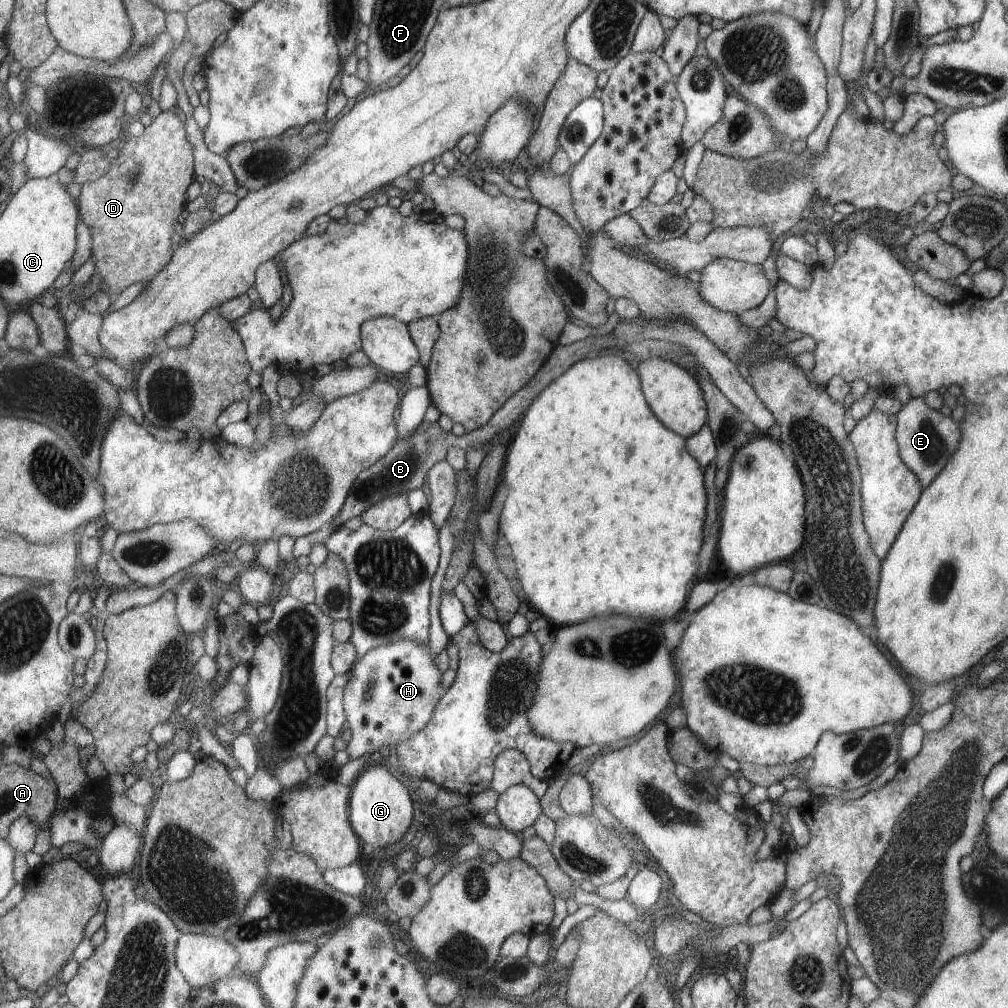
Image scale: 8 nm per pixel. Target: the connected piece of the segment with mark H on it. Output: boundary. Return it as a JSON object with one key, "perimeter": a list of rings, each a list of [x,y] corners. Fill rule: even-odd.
{"perimeter":[[[403,639],[387,643],[368,650],[353,666],[350,677],[343,689],[342,705],[346,714],[345,727],[350,730],[350,739],[345,749],[349,760],[370,754],[377,759],[377,749],[381,746],[402,745],[409,737],[423,728],[430,721],[435,705],[445,690],[439,686],[443,673],[434,663],[435,654],[429,651],[427,644]],[[369,692],[369,698],[363,698]]]}

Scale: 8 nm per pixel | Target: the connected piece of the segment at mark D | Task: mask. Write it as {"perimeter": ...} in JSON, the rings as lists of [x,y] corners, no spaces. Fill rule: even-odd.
{"perimeter":[[[177,106],[167,109],[154,118],[153,122],[138,137],[125,139],[125,146],[113,160],[110,171],[96,181],[82,184],[78,198],[82,224],[94,238],[97,257],[97,273],[101,273],[109,294],[119,294],[135,282],[146,281],[147,285],[161,273],[174,257],[177,246],[173,244],[173,232],[179,231],[179,214],[188,203],[187,189],[195,181],[194,146],[185,130],[185,121],[177,115]]]}

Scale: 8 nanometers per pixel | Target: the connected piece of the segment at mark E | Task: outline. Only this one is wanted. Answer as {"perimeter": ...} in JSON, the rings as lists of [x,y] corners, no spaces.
{"perimeter":[[[921,395],[911,397],[895,416],[897,425],[894,435],[898,443],[898,453],[902,461],[917,475],[922,488],[925,488],[938,476],[958,448],[961,438],[959,423],[953,421],[950,415],[943,416],[939,411],[927,406],[925,398]]]}

